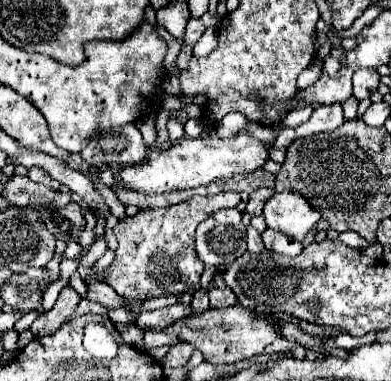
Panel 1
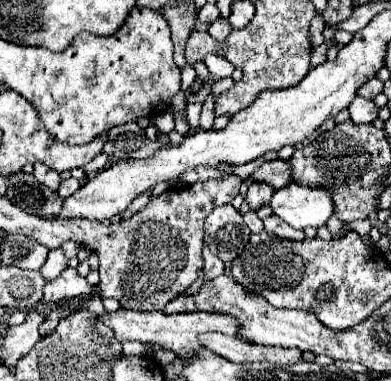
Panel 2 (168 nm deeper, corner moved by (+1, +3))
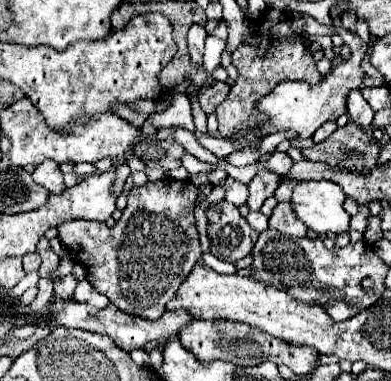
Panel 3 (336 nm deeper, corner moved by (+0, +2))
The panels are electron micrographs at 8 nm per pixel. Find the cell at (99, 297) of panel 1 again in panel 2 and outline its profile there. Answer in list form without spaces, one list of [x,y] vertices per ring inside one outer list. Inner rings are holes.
[[[66,267],[60,273],[60,277],[46,281],[42,303],[54,303],[54,301],[70,299],[70,297],[84,299],[84,297],[92,297],[92,295],[96,295],[96,287],[90,287],[88,281],[76,273],[76,269]]]

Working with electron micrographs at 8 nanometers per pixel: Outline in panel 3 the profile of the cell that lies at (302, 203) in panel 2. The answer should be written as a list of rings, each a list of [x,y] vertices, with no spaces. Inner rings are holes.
[[[319,180],[319,182],[299,182],[291,194],[291,206],[301,222],[317,232],[341,234],[349,228],[349,214],[343,210],[345,192],[341,186]]]

